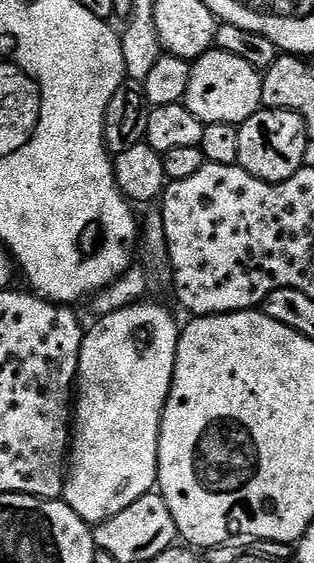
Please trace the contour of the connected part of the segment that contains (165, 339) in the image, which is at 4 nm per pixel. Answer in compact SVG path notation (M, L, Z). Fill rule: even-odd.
M141 301L132 303L126 309L118 309L109 315L99 316L95 320L97 323L92 328L89 326L84 332L84 340L80 350L80 364L76 370L75 386L78 390L74 395L74 430L70 435L70 458L66 464L62 499L70 509L74 509L74 513L78 513L78 517L82 517L84 522L89 525L104 523L110 517L114 517L116 513L122 513L122 509L126 509L126 505L134 505L134 501L138 501L138 497L149 494L157 486L156 470L158 469L158 441L160 440L162 413L172 388L174 361L176 360L176 350L181 332L178 323L176 327L175 317L160 303L163 302Z

